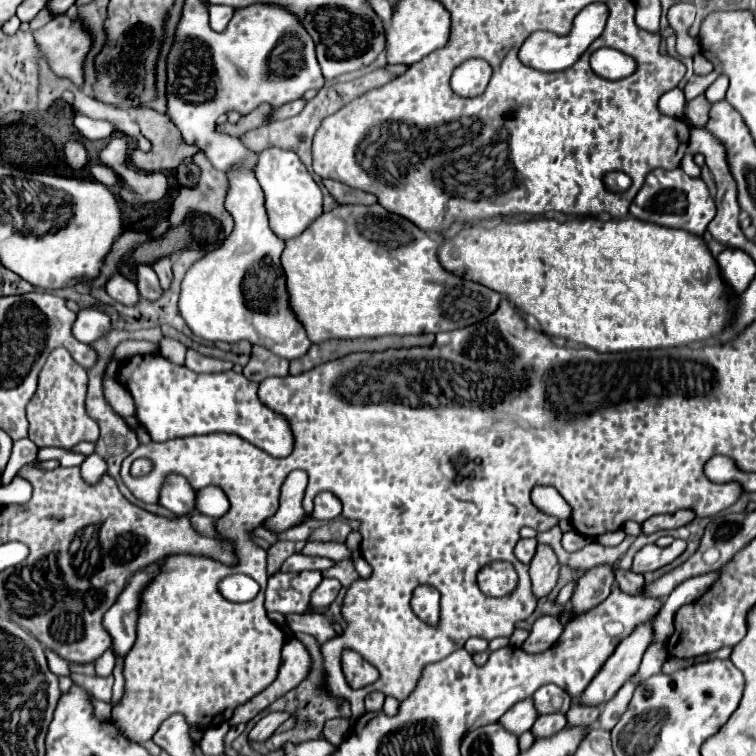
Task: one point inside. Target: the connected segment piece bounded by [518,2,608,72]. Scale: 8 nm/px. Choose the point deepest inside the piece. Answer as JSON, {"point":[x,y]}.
{"point":[545,51]}

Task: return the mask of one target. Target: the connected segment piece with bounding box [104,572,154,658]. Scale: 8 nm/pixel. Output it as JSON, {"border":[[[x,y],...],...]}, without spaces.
{"border":[[[138,572],[134,574],[132,582],[124,588],[118,596],[116,604],[104,614],[104,630],[112,636],[112,650],[116,656],[124,658],[136,640],[136,620],[138,620],[138,594],[142,592],[144,584],[152,580],[154,574]]]}

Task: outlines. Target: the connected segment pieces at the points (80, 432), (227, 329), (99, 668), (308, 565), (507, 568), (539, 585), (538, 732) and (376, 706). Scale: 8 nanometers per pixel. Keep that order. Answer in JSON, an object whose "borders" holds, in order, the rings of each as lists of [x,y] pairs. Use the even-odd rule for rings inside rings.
{"borders":[[[[56,348],[38,376],[38,390],[28,402],[28,438],[34,443],[48,443],[48,447],[71,449],[81,441],[96,442],[100,435],[98,424],[86,414],[86,370],[66,352]]],[[[232,166],[226,176],[226,210],[234,218],[236,226],[224,244],[209,251],[208,256],[188,270],[180,284],[178,312],[186,320],[188,328],[204,340],[250,340],[252,344],[260,344],[286,360],[300,358],[308,352],[312,342],[288,308],[286,280],[280,266],[284,240],[270,230],[264,210],[264,192],[254,172],[244,166]]],[[[104,652],[100,658],[96,658],[96,662],[94,662],[94,670],[96,670],[98,676],[106,678],[106,676],[112,674],[114,664],[116,664],[116,658],[108,658],[108,652]]],[[[294,554],[280,566],[280,570],[282,572],[302,572],[302,570],[320,570],[322,572],[322,570],[330,568],[332,564],[334,562],[328,558],[310,558],[304,554]]],[[[508,562],[486,564],[478,572],[480,590],[486,596],[494,596],[494,598],[500,598],[500,596],[506,596],[508,592],[512,592],[517,583],[513,583],[513,570],[511,567],[513,567],[512,564]]],[[[538,544],[538,550],[530,562],[534,598],[542,598],[550,594],[550,590],[558,582],[558,572],[560,572],[560,564],[558,564],[554,550],[546,544]]],[[[554,712],[554,714],[538,716],[536,724],[532,726],[532,732],[534,732],[536,738],[546,738],[546,736],[552,736],[552,734],[560,732],[564,726],[566,726],[566,714]]],[[[372,692],[366,696],[366,710],[368,712],[380,712],[382,704],[384,704],[384,694],[382,692]]]]}

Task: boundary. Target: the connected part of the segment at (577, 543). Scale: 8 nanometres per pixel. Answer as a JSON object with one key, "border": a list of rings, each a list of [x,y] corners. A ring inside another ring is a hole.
{"border":[[[570,530],[570,532],[566,532],[566,534],[562,536],[562,546],[564,546],[564,550],[574,552],[574,550],[584,548],[586,544],[588,544],[588,538],[580,536],[576,530]]]}

